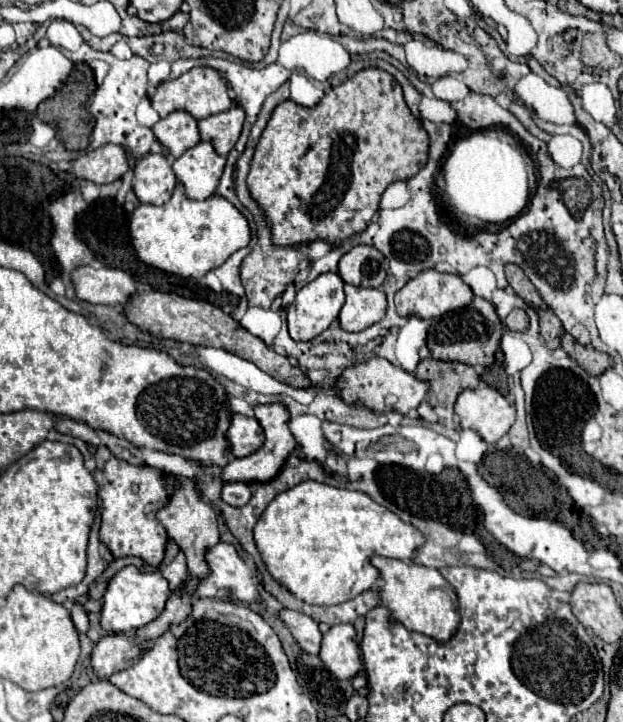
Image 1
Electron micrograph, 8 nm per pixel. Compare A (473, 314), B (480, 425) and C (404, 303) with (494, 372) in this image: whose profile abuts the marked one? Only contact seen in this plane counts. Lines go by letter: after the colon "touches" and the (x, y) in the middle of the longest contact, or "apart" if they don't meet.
A: touches (492, 362)
B: touches (495, 389)
C: apart

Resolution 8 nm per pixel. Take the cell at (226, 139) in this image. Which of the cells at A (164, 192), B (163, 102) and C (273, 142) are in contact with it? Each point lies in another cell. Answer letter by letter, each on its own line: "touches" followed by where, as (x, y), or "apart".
A: apart
B: touches (217, 113)
C: apart

